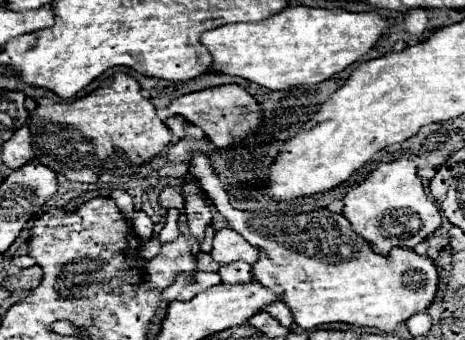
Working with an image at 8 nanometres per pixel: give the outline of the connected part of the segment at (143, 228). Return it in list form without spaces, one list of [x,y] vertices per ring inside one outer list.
[[[137,211],[133,215],[133,227],[135,227],[135,233],[145,241],[153,235],[153,221],[143,213],[143,211]]]

